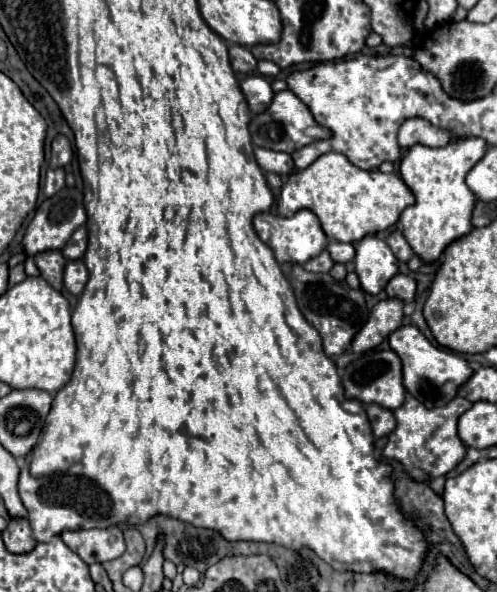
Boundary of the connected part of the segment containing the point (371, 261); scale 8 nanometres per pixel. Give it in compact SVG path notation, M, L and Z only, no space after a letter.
M367 235L363 241L357 243L355 255L355 273L359 275L361 289L369 295L377 295L385 289L387 281L397 273L397 259L375 235Z

